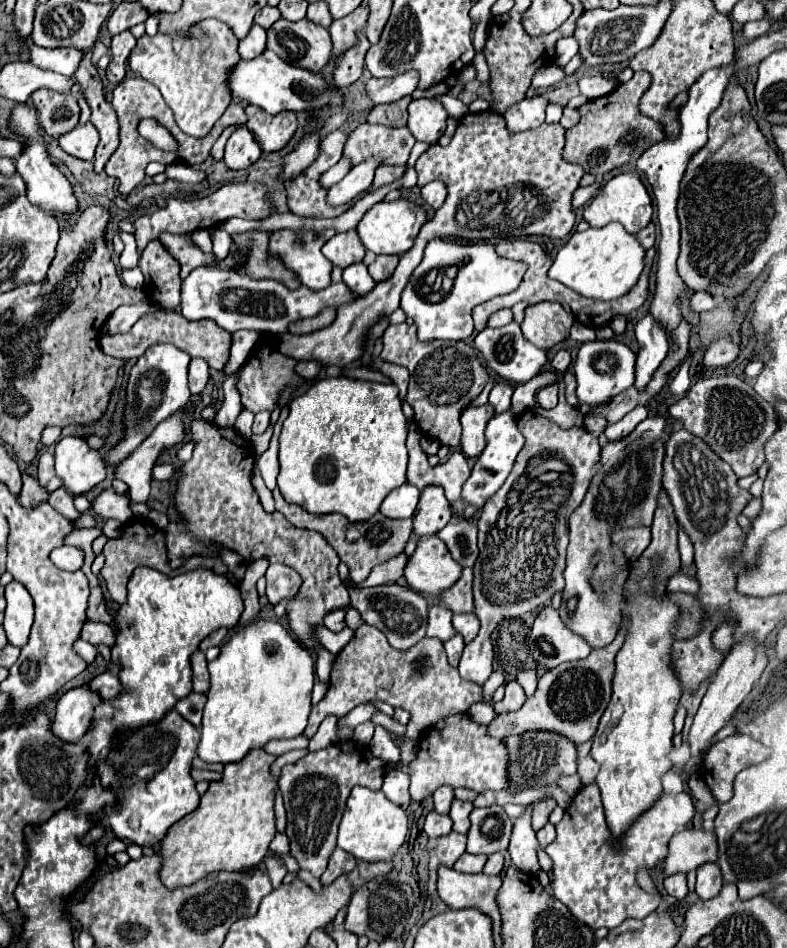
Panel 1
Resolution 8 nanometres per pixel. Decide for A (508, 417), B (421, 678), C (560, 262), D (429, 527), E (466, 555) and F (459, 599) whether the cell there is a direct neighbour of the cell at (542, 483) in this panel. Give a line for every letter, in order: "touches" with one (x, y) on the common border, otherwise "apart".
A: touches (512, 467)
B: touches (468, 680)
C: apart
D: apart
E: touches (477, 543)
F: touches (472, 589)

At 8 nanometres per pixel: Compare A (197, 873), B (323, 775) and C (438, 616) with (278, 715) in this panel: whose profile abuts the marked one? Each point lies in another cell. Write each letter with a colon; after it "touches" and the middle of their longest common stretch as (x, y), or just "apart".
A: touches (245, 756)
B: apart
C: apart

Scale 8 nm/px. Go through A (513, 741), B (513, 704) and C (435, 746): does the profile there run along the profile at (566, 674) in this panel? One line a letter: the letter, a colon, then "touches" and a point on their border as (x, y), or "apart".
A: touches (544, 731)
B: touches (514, 710)
C: touches (492, 735)

